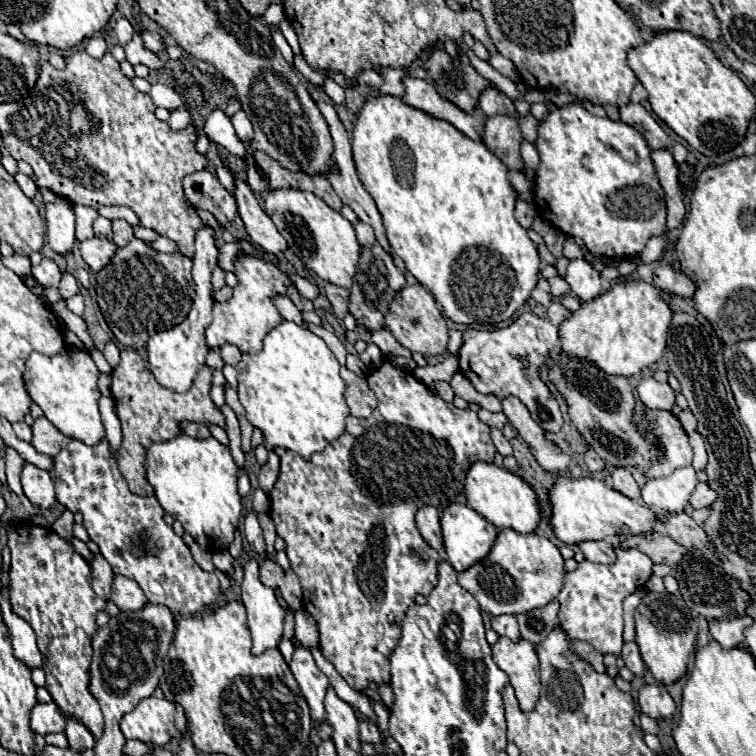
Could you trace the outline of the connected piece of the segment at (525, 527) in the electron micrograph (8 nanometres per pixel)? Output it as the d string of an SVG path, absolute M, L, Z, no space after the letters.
M476 462L466 476L466 498L468 506L482 514L488 522L498 528L512 528L520 534L534 534L540 524L540 506L538 496L530 484L526 484L520 476L508 472L506 468L498 468L494 464Z

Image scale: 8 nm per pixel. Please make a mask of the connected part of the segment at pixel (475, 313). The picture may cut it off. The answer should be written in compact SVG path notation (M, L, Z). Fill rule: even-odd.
M380 94L374 100L366 100L364 106L358 112L354 130L352 130L352 154L354 154L354 162L356 162L356 170L358 170L358 178L364 184L364 188L370 192L370 196L374 198L384 226L386 226L386 236L388 242L392 246L392 252L396 256L400 256L406 264L406 270L424 286L432 292L432 296L436 298L436 302L440 304L442 312L446 318L450 318L452 322L458 324L468 324L468 326L486 326L486 324L500 324L508 318L512 318L528 300L530 292L534 290L536 282L538 282L538 272L540 272L540 256L538 250L534 246L534 242L528 238L526 230L516 222L514 218L514 202L516 202L516 192L508 180L508 168L500 162L498 156L494 156L482 142L470 140L466 134L462 134L460 130L456 130L450 122L434 118L414 106L408 106L402 98L396 96L388 96L388 94Z

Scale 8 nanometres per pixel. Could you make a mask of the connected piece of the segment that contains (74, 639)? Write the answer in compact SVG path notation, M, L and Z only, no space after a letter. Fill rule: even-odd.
M10 520L6 538L12 556L10 604L12 610L36 632L38 650L44 656L42 670L46 674L46 688L66 718L76 718L94 738L100 738L104 718L98 700L88 690L88 672L92 662L92 638L98 630L96 614L106 608L106 602L92 590L90 564L64 538L52 532L52 528Z

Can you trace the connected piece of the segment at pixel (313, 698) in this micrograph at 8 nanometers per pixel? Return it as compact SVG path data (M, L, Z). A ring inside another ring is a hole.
M296 648L292 662L290 662L290 670L296 678L296 682L300 684L300 690L310 706L310 716L314 722L322 722L324 720L324 694L328 688L328 678L318 670L312 654L304 648Z

